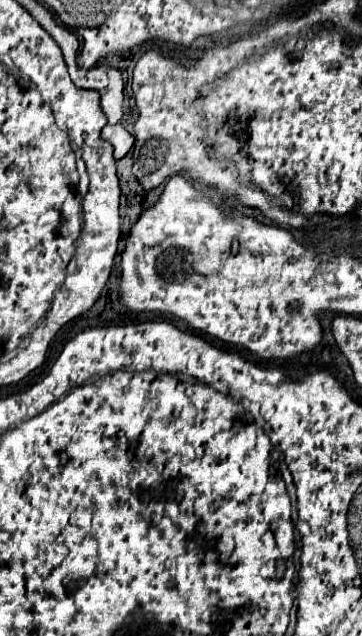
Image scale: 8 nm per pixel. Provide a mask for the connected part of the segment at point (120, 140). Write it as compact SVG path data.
M120 123L106 125L102 129L102 139L106 139L106 141L112 143L112 147L114 147L114 159L124 157L128 153L128 149L132 147L132 143L134 143L134 137Z

